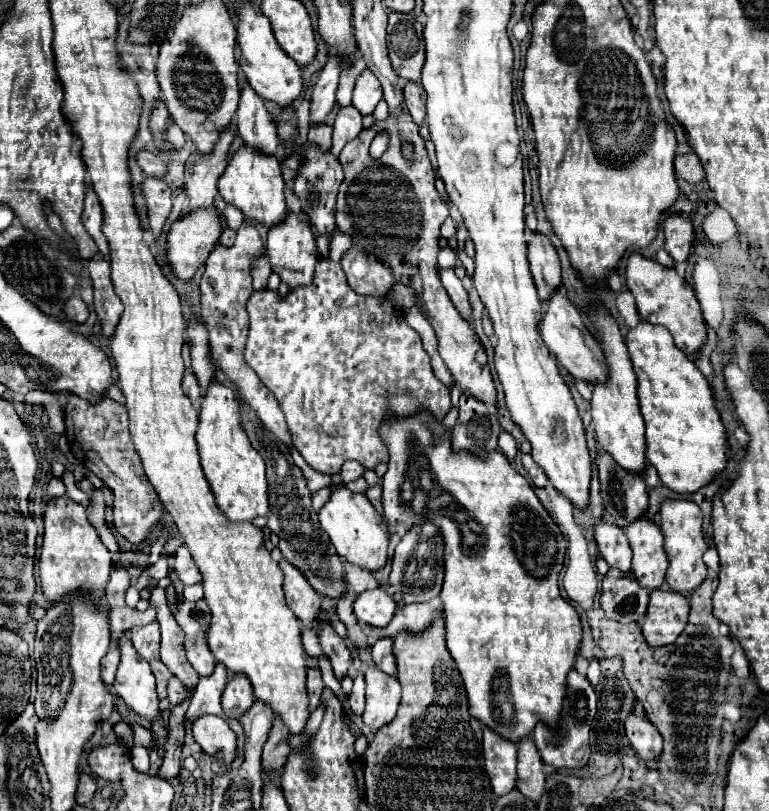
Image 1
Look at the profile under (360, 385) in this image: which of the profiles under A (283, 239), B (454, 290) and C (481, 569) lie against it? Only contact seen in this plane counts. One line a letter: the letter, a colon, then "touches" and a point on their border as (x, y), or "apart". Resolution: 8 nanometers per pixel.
A: touches (311, 280)
B: apart
C: touches (401, 416)

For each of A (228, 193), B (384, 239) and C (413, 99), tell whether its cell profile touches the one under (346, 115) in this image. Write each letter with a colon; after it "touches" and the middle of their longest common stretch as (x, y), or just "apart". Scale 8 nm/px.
A: apart
B: touches (349, 141)
C: apart

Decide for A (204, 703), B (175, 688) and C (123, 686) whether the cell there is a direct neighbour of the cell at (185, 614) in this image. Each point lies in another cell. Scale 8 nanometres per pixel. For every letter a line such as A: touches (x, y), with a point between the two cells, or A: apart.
A: touches (211, 672)
B: apart
C: apart

